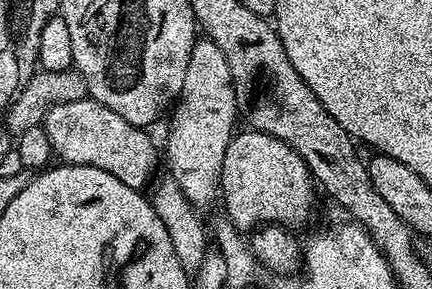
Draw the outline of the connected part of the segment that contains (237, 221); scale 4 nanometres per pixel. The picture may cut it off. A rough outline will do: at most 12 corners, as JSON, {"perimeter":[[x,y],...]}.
{"perimeter":[[262,131],[234,134],[220,202],[242,233],[313,211],[309,166]]}

